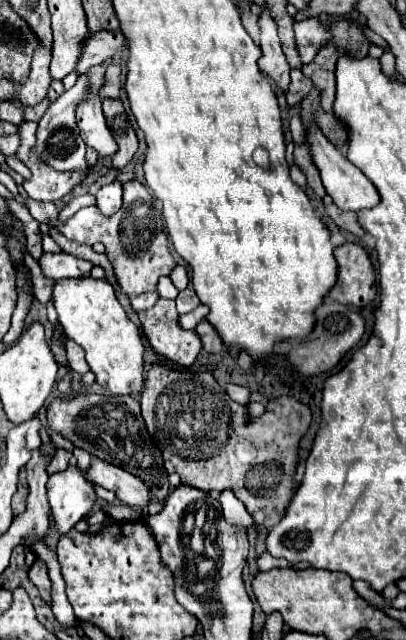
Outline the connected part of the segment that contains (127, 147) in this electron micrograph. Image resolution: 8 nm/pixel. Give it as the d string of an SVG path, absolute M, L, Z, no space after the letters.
M104 100L102 102L102 110L104 110L104 116L106 116L106 122L108 122L108 128L118 144L118 152L112 156L112 164L116 168L124 168L134 152L138 150L138 138L126 118L126 112L124 112L124 106L120 100Z

